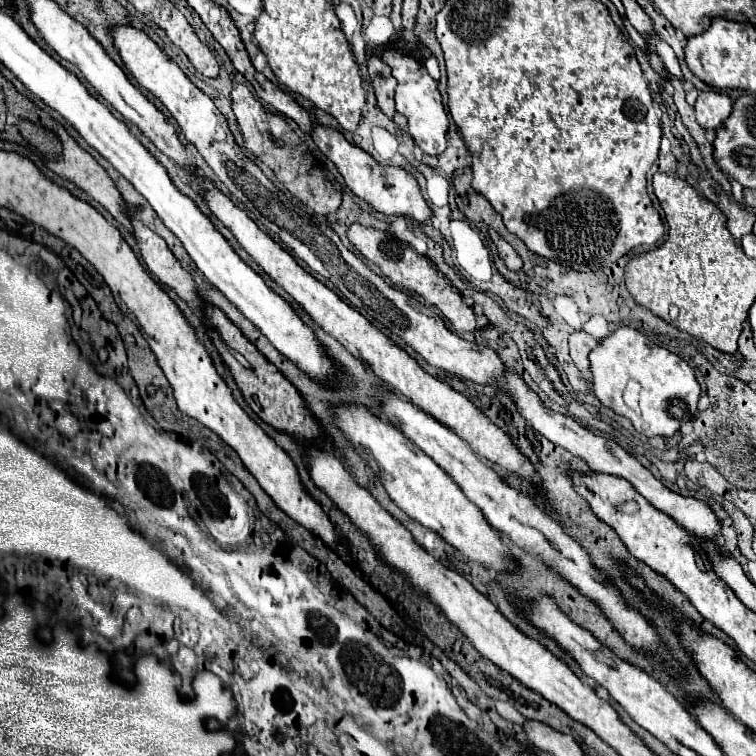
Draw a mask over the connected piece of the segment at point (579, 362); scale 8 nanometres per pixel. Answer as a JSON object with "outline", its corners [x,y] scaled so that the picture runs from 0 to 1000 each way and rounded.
{"outline":[[[761,438],[755,446],[753,446],[753,459],[755,459],[755,475],[761,480],[761,485],[769,491],[769,493],[776,493],[779,491],[779,464],[790,456],[790,451],[774,440],[774,438]]]}

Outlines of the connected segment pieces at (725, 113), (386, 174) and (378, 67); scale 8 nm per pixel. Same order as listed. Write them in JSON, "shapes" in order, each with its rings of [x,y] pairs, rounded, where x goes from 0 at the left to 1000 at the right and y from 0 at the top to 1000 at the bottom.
{"shapes":[[[[954,120],[925,123],[919,136],[919,157],[930,171],[948,171],[967,152],[970,134]]],[[[417,165],[417,179],[414,187],[419,189],[419,194],[425,197],[425,202],[443,216],[443,221],[448,224],[451,234],[456,237],[456,245],[472,258],[478,261],[483,269],[488,269],[496,279],[512,284],[512,287],[525,287],[525,284],[538,284],[544,290],[549,290],[552,295],[562,298],[565,292],[570,292],[575,284],[570,279],[570,274],[562,269],[552,239],[533,224],[528,221],[517,221],[517,218],[504,218],[499,216],[488,202],[483,202],[480,197],[475,197],[472,192],[462,189],[448,173],[443,171],[433,171],[427,165]]],[[[491,75],[485,81],[485,91],[488,91],[488,102],[491,102],[491,112],[496,118],[496,128],[499,136],[504,142],[504,147],[520,157],[522,152],[522,136],[520,136],[520,126],[522,126],[522,115],[525,107],[517,99],[517,91],[501,78],[501,75]]]]}

